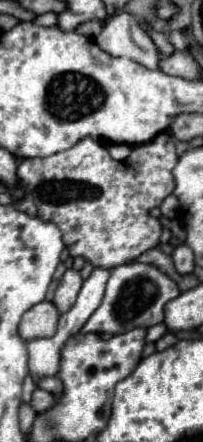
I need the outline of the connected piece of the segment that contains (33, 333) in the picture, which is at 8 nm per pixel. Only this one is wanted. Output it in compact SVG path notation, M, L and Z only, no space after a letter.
M39 302L21 318L19 334L23 340L49 338L57 330L57 320L59 320L57 308L51 302Z

